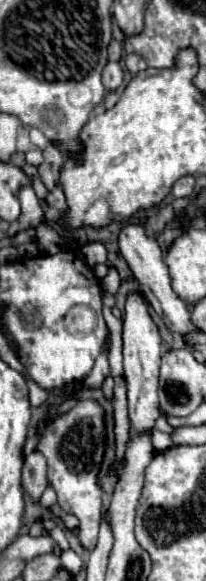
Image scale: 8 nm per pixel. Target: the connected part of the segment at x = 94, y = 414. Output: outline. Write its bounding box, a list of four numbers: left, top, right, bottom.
[37,401,105,549]

